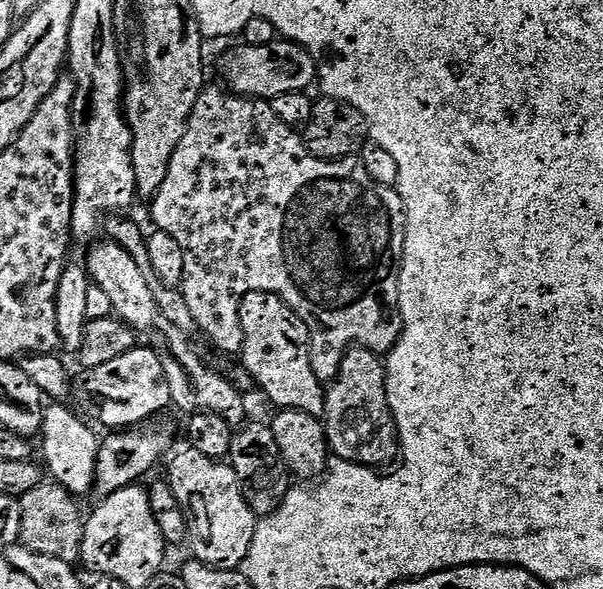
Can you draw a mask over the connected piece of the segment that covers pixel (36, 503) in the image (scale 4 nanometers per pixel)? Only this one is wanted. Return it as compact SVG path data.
M42 483L35 491L27 491L20 499L20 545L35 551L35 555L48 555L50 559L63 559L63 563L76 566L81 559L86 518L81 517L78 498L56 483Z

